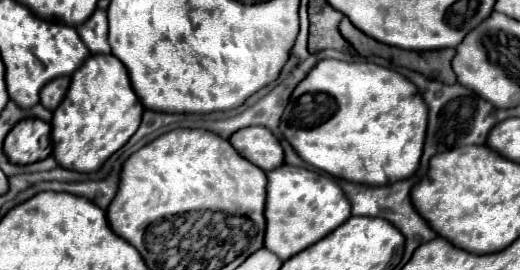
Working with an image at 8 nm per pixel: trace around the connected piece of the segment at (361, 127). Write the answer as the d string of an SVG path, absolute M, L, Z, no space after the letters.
M326 58L292 90L282 114L280 132L306 164L348 182L384 186L384 182L398 182L416 172L424 146L426 118L428 108L420 98L420 90L402 74L367 60L342 62Z

